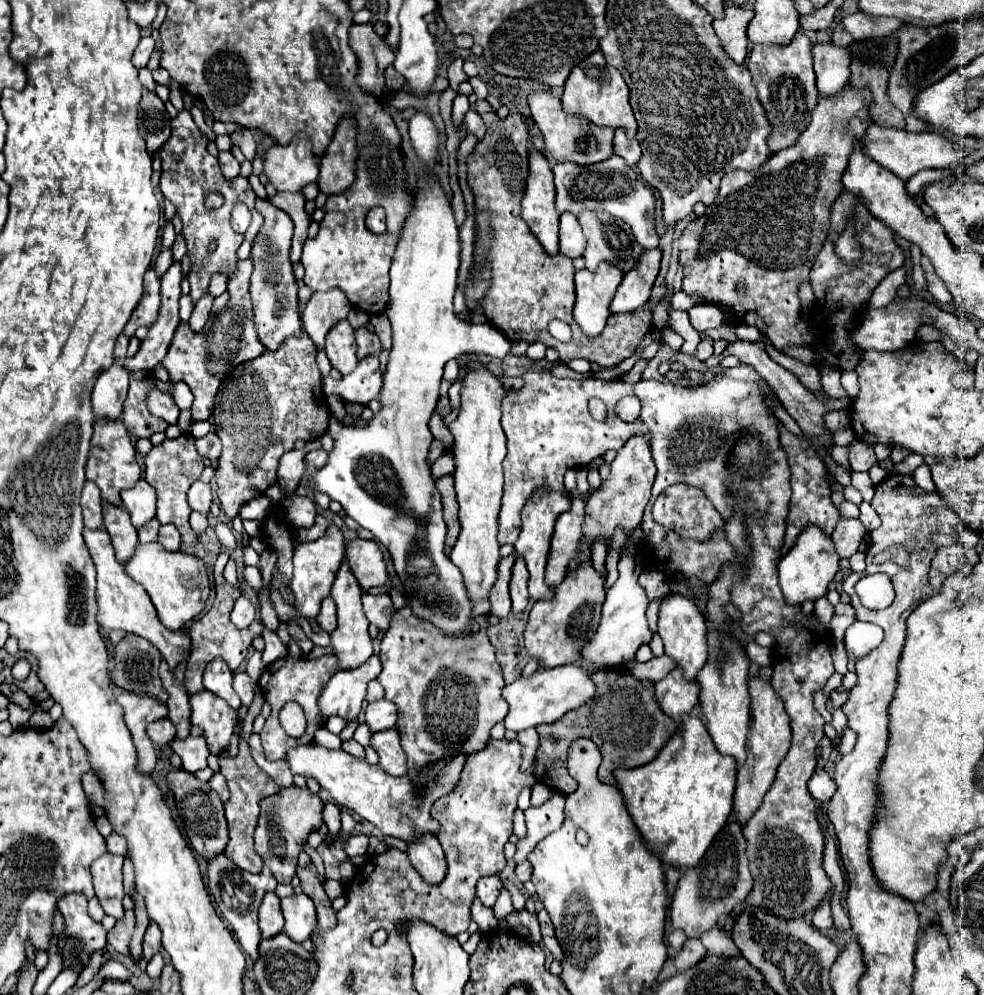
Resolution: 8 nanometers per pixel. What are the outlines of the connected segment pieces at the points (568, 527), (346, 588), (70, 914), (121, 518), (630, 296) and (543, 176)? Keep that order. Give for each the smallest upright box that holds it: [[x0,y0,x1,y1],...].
[[546,496,584,588],[330,562,372,670],[58,892,106,966],[102,502,138,564],[610,248,662,312],[522,148,558,254]]

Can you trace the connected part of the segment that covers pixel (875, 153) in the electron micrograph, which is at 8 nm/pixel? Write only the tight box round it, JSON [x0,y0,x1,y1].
[862,124,964,182]

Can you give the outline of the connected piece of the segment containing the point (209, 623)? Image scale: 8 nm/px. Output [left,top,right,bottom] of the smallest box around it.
[186,554,264,692]

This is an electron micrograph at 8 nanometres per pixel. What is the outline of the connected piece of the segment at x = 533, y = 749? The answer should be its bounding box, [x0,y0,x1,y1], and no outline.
[517,728,539,771]

